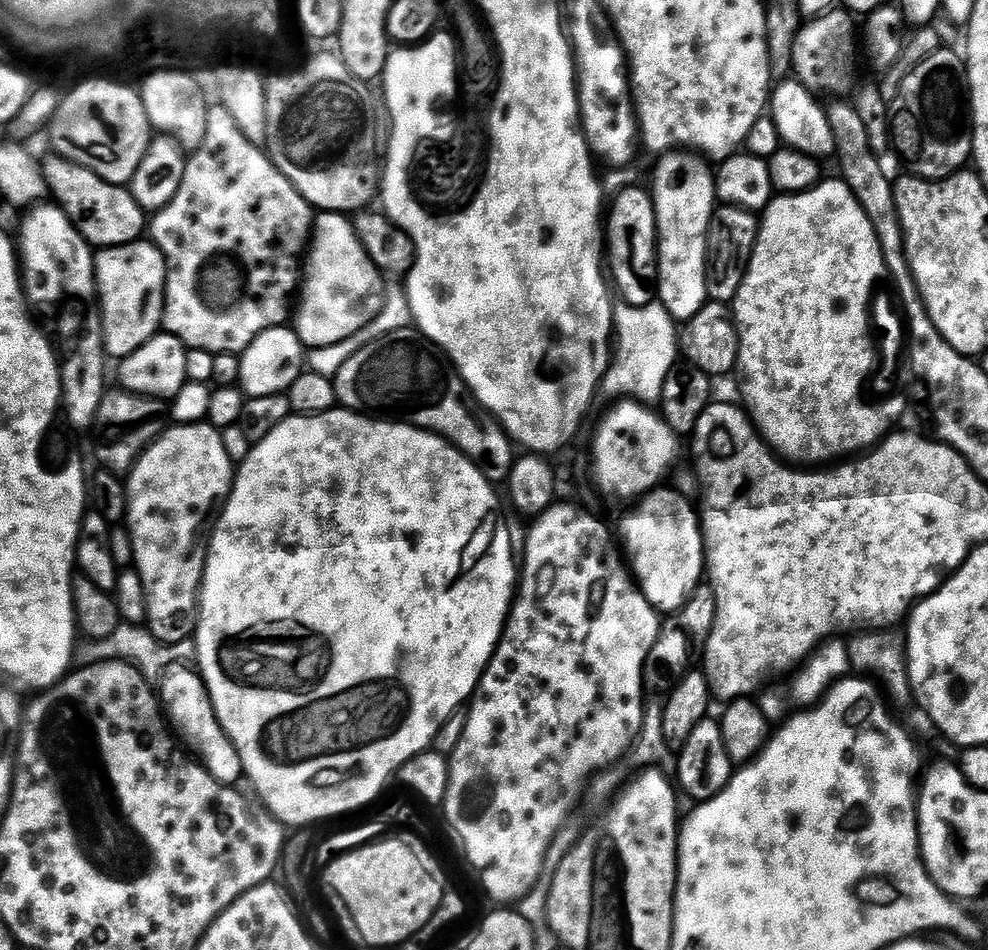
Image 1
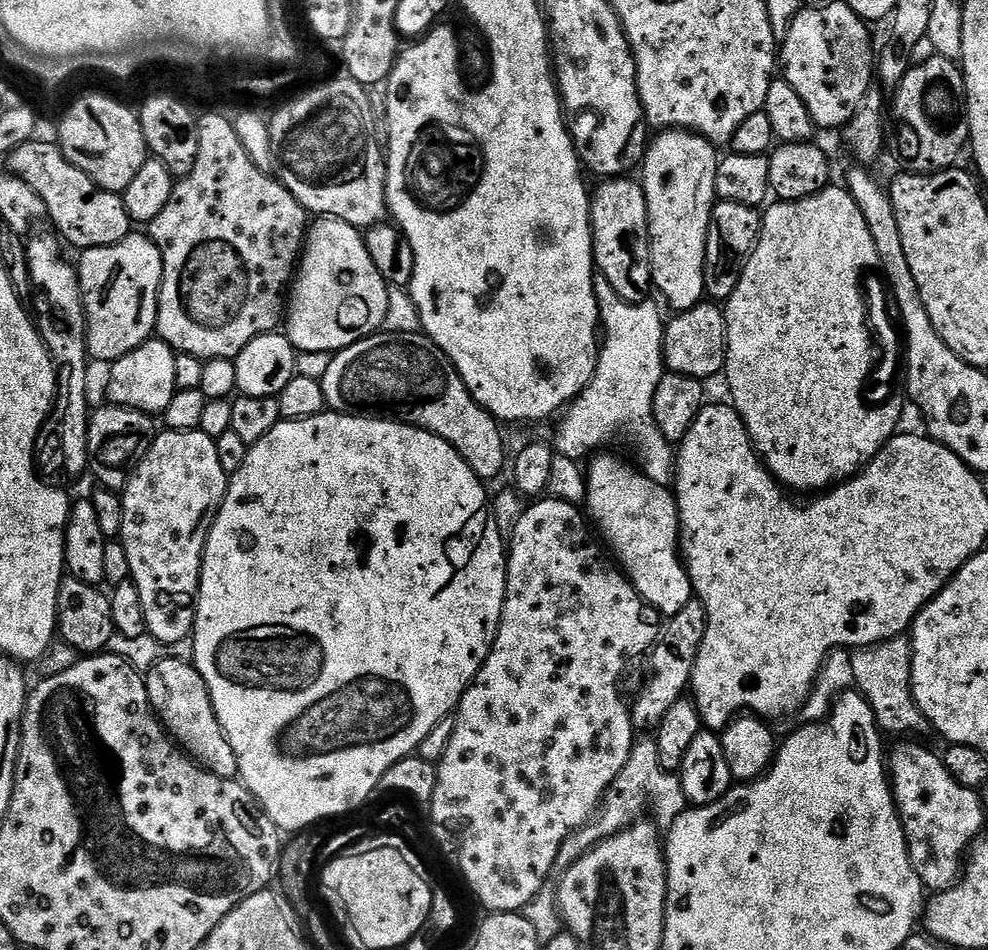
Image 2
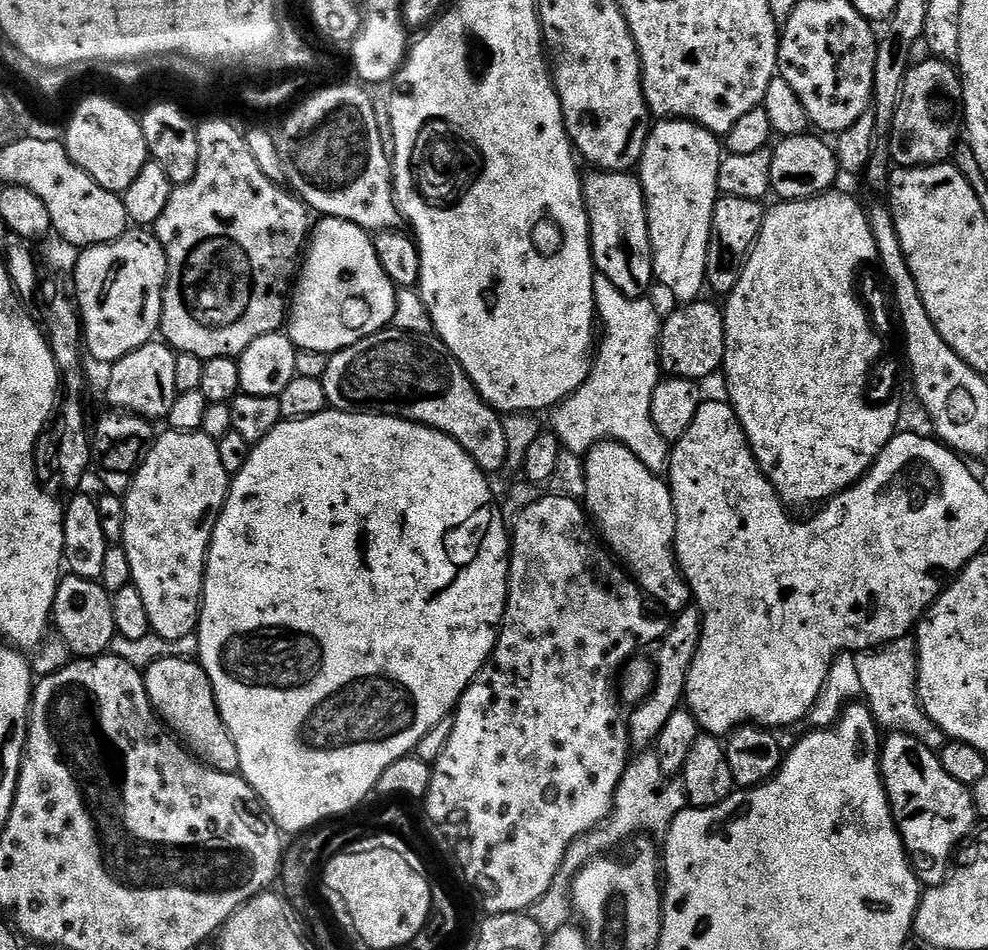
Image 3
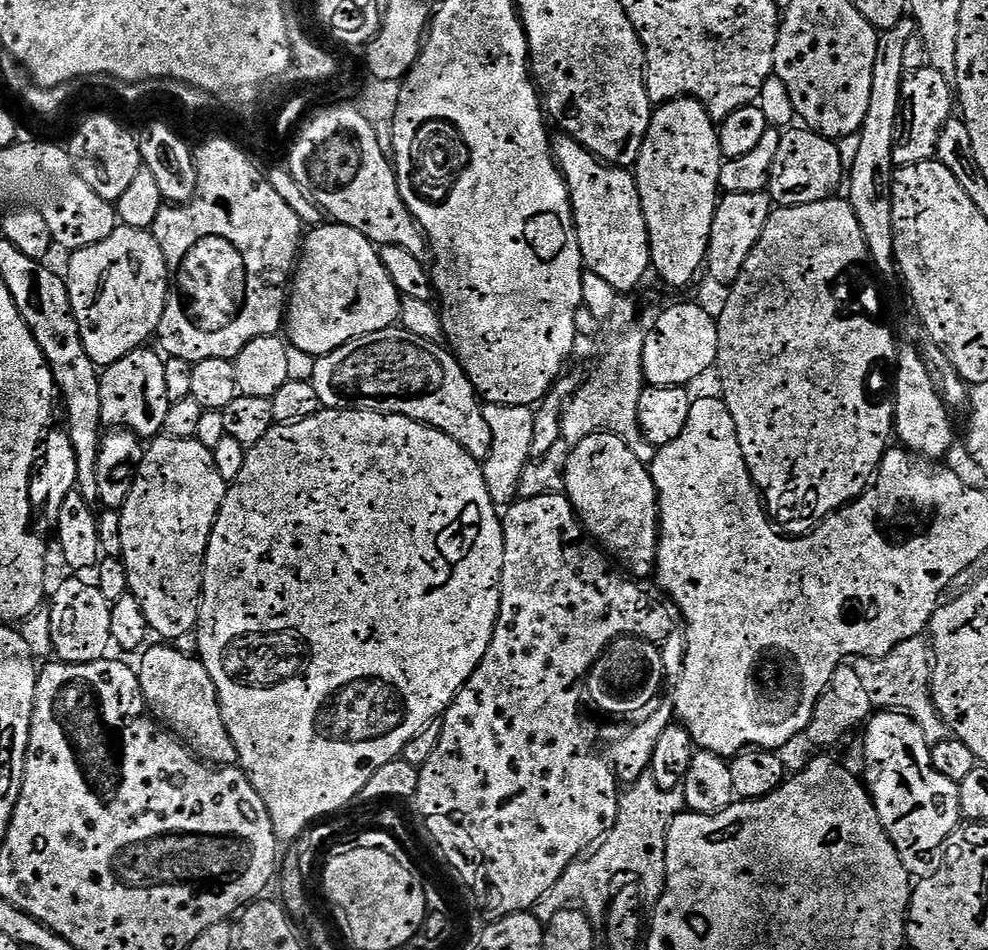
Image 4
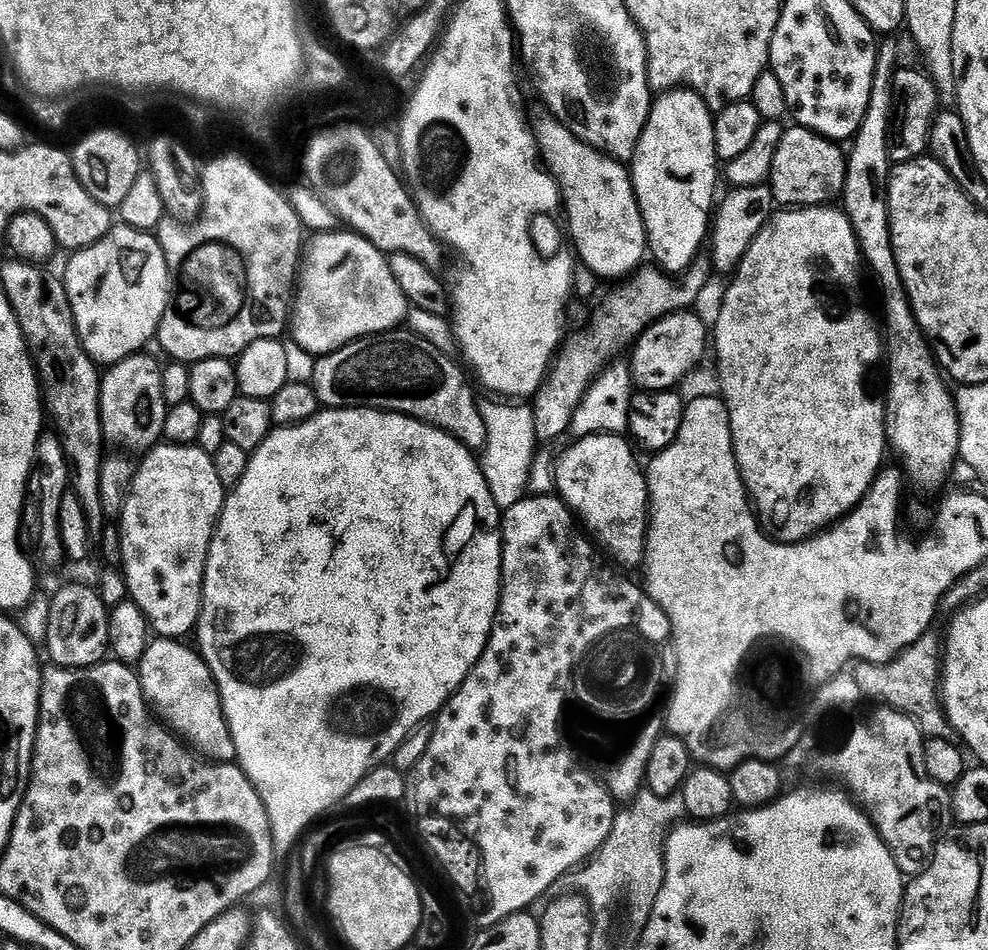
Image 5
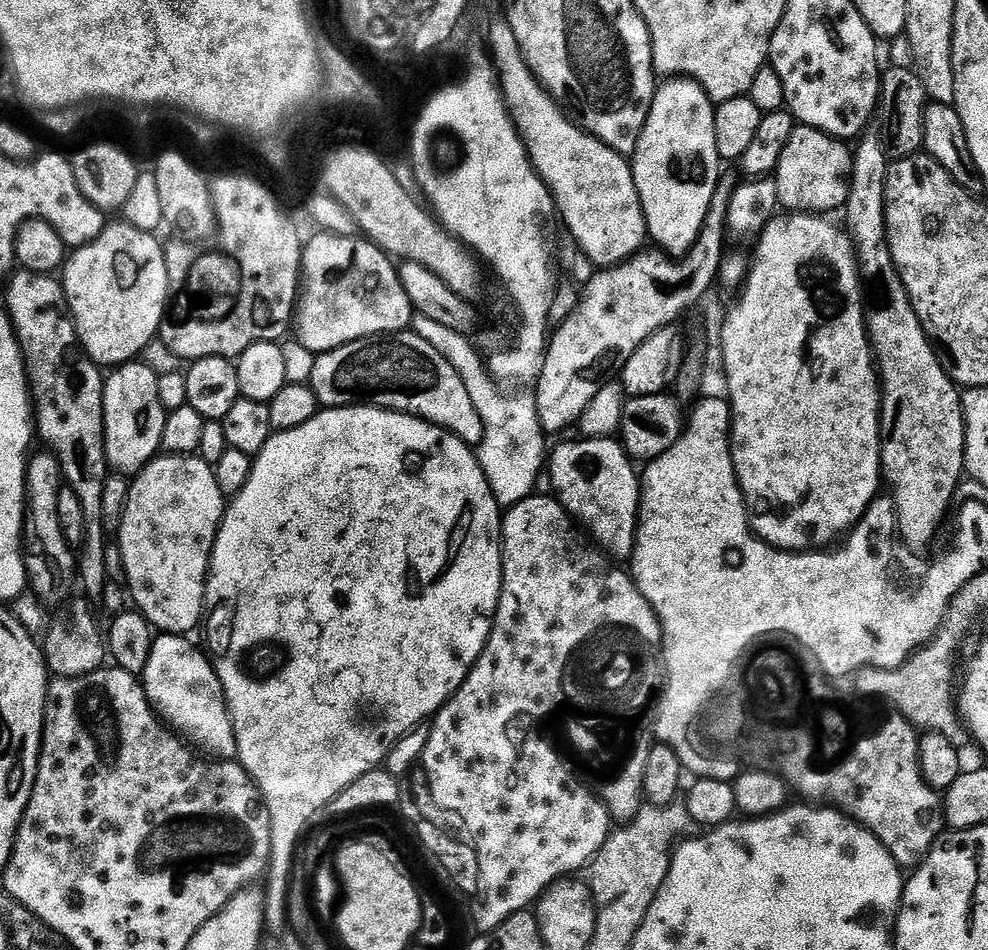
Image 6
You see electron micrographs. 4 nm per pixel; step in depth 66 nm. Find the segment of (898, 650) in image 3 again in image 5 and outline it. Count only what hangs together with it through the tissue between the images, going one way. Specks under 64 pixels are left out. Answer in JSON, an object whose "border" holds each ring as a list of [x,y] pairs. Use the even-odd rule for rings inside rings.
{"border":[[[932,630],[925,632],[918,642],[886,664],[857,663],[854,675],[861,697],[869,696],[872,700],[880,700],[876,702],[881,705],[905,712],[920,725],[925,737],[948,738],[953,735],[953,730],[942,703],[942,640],[934,633]]]}

